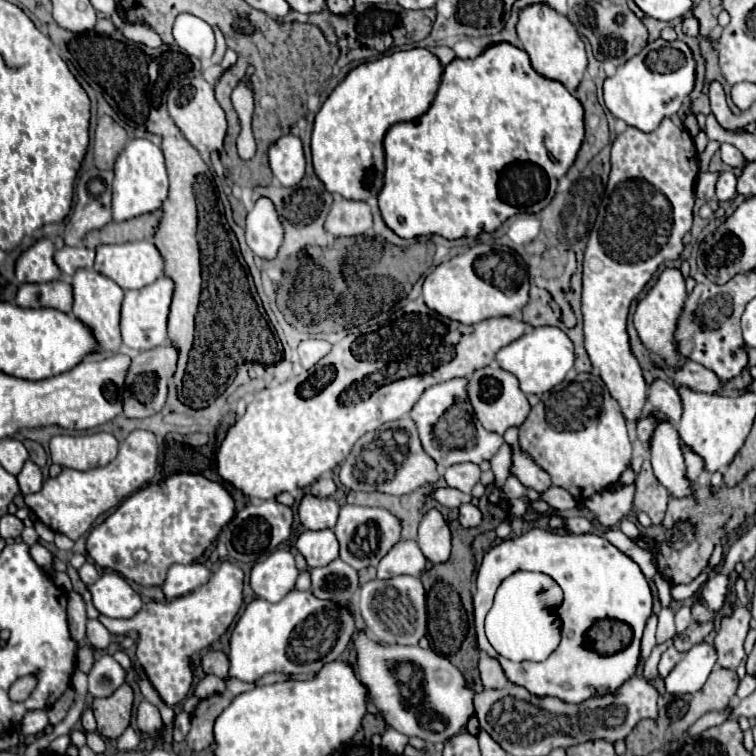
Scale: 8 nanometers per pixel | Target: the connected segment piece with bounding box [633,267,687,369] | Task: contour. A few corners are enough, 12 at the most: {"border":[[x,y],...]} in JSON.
{"border":[[667,267],[637,303],[633,325],[643,345],[669,369],[685,279]]}

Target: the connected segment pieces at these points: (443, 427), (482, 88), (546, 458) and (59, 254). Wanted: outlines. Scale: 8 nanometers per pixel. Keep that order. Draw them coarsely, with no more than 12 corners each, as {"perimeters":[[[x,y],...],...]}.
{"perimeters":[[[467,379],[429,387],[411,409],[439,463],[479,465],[505,443],[475,419]],[[499,43],[383,141],[403,239],[539,213],[583,107]],[[597,373],[553,389],[519,445],[583,501],[631,463],[625,417]],[[83,245],[55,251],[61,273],[91,269],[95,253]]]}

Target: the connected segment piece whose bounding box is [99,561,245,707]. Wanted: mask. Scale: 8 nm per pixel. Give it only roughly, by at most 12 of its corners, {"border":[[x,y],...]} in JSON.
{"border":[[225,561],[211,581],[133,619],[137,663],[169,707],[193,685],[189,657],[217,641],[243,603],[243,577]]}

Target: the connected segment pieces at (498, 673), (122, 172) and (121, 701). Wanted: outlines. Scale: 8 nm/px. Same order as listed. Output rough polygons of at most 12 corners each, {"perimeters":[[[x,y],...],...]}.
{"perimeters":[[[487,653],[479,657],[485,689],[509,685],[497,659]],[[131,139],[115,161],[113,219],[161,209],[163,153]],[[123,683],[95,699],[99,735],[117,739],[129,727],[133,689]]]}

